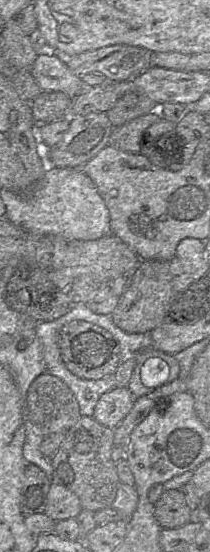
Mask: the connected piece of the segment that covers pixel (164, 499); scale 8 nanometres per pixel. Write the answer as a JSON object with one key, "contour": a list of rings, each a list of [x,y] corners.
{"contour":[[[178,489],[164,490],[154,504],[154,516],[162,529],[175,529],[190,523],[191,511]]]}

